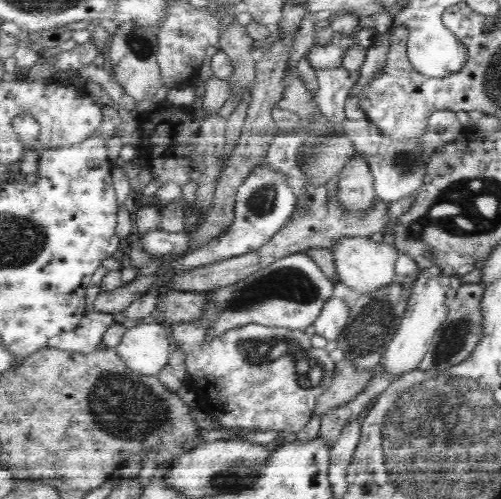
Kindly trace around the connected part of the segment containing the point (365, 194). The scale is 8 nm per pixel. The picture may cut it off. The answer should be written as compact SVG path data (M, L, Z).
M357 152L344 166L339 173L339 204L350 213L365 213L376 197L370 166Z

